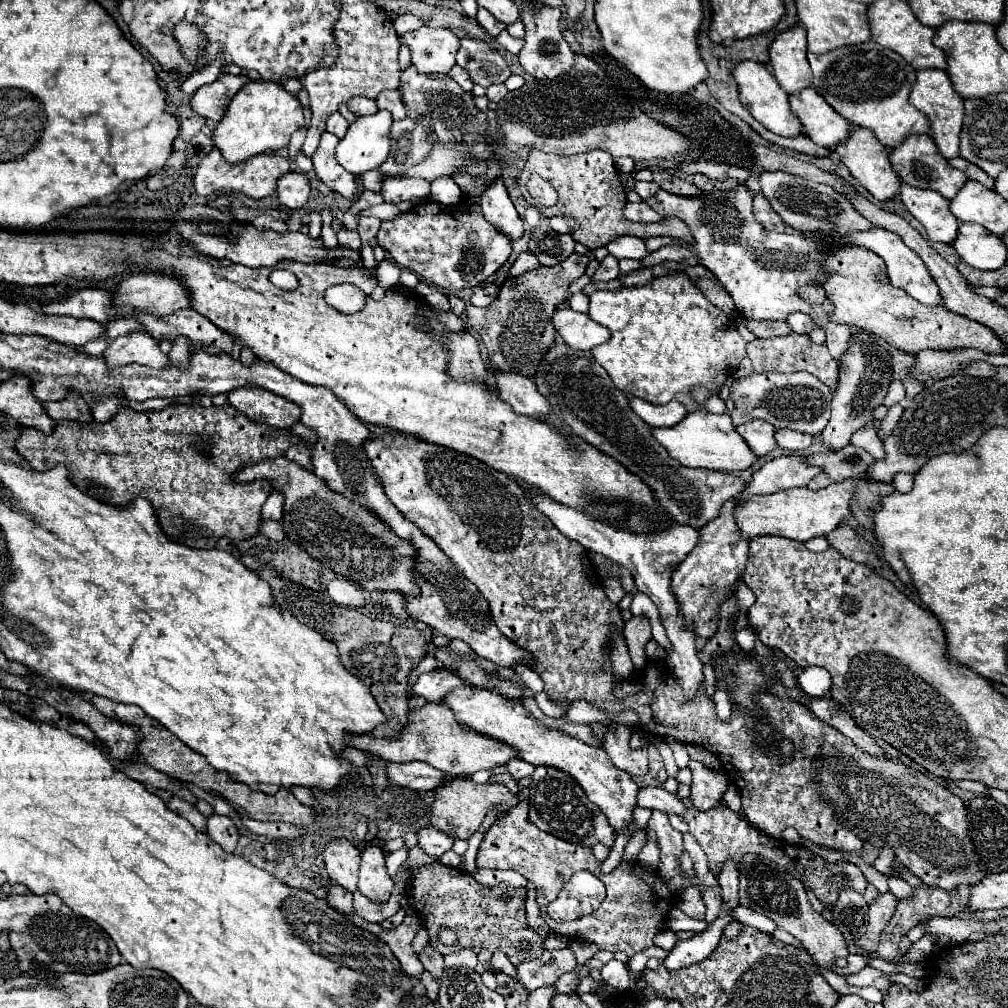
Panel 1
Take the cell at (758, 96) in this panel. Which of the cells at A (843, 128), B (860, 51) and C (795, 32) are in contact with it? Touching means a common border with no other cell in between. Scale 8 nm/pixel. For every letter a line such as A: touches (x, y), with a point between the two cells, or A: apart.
A: touches (794, 115)
B: apart
C: touches (776, 80)

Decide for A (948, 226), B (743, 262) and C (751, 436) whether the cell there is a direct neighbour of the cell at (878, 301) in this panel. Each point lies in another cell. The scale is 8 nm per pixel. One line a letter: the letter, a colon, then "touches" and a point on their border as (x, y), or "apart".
A: apart
B: touches (831, 320)
C: apart

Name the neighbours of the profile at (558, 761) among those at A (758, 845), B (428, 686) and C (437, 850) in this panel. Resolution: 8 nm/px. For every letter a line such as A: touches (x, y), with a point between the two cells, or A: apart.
A: touches (636, 796)
B: touches (451, 691)
C: apart

